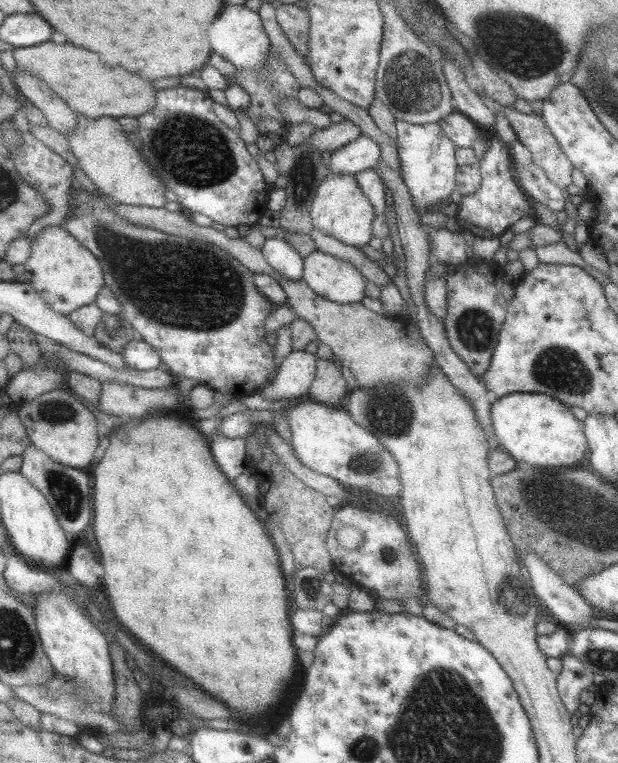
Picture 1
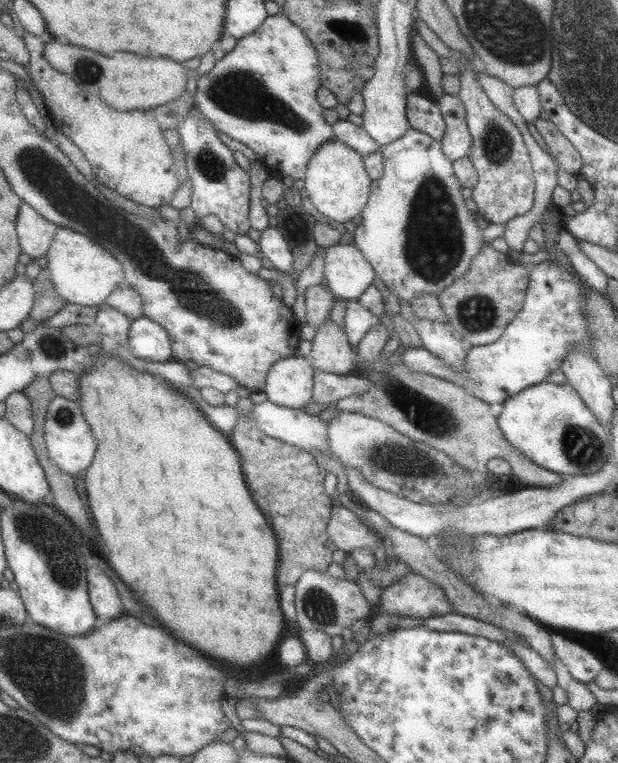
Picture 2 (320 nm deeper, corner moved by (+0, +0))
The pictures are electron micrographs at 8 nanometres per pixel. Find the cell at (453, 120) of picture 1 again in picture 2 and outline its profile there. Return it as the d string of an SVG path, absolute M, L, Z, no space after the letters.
M407 93L405 114L411 129L439 140L444 133L444 122L435 101L423 95Z

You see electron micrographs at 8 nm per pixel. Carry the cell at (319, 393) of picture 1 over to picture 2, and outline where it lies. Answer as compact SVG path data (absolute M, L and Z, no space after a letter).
M330 318L315 330L308 357L313 370L340 375L353 374L354 347L347 340L344 331L335 326Z

